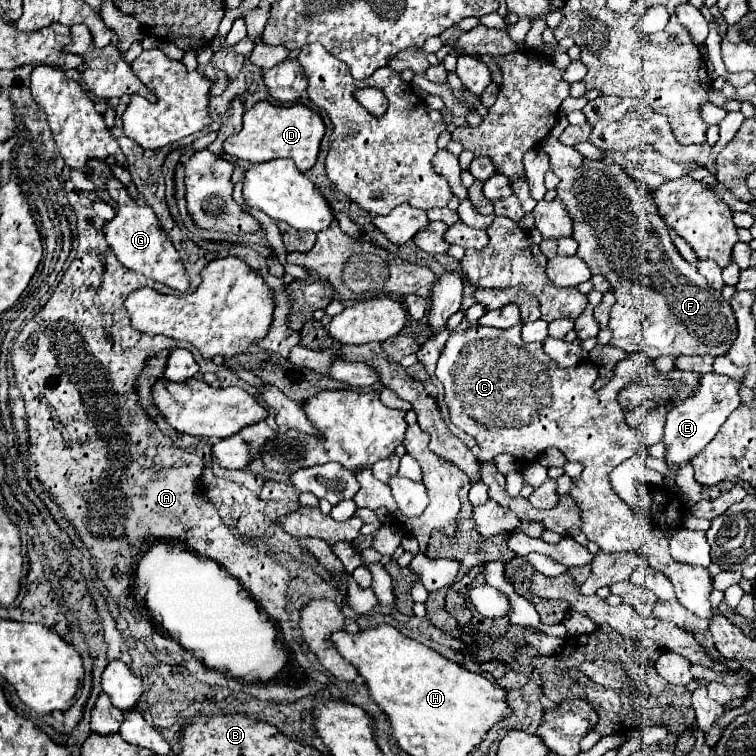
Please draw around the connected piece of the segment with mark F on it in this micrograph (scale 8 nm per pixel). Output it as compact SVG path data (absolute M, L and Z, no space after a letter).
M551 135L541 141L541 149L549 155L551 169L561 179L557 185L557 197L565 203L571 215L573 239L579 243L577 255L589 265L591 273L603 275L613 287L617 303L611 307L609 317L609 329L613 331L611 345L627 353L641 351L649 359L657 359L661 355L725 355L737 337L737 323L731 305L721 297L719 291L715 295L715 291L707 287L707 281L697 273L697 269L679 255L669 237L669 229L659 217L647 189L631 179L613 161L587 159Z

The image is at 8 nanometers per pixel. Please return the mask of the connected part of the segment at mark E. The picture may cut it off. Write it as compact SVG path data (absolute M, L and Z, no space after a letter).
M705 373L699 381L699 387L679 405L675 405L667 413L667 423L663 431L663 445L665 445L665 461L669 467L669 477L675 477L679 465L691 461L705 445L717 435L719 427L727 421L729 413L737 409L741 403L739 397L739 383L731 377L719 373Z

